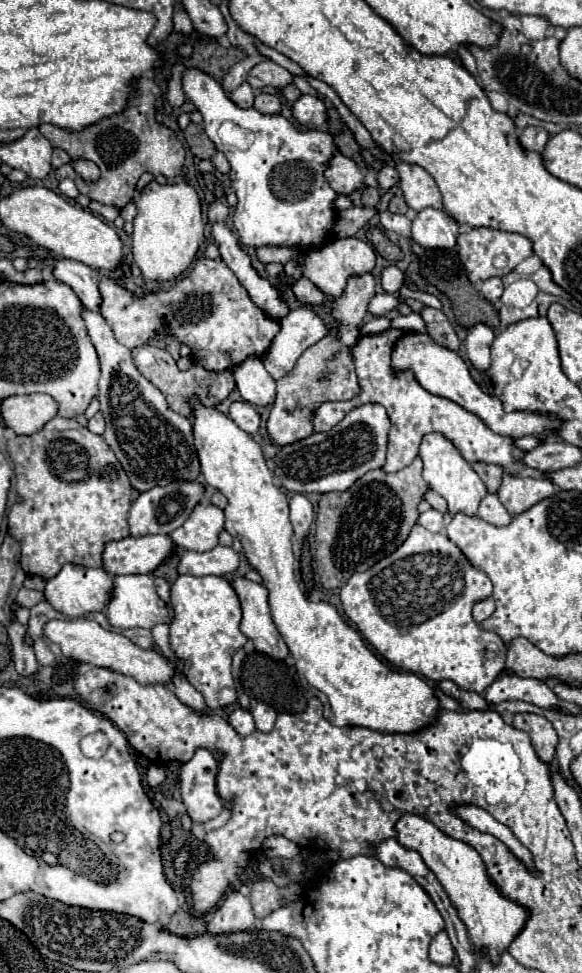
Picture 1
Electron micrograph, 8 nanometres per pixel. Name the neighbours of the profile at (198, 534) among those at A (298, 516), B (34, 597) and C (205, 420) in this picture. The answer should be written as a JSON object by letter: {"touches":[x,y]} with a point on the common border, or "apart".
{"A":"apart","B":"apart","C":{"touches":[224,518]}}

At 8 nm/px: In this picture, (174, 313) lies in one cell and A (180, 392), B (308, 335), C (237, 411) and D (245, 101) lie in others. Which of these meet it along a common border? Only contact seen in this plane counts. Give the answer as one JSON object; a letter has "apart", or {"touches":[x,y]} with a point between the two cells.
{"A":{"touches":[212,370]},"B":{"touches":[273,340]},"C":"apart","D":"apart"}

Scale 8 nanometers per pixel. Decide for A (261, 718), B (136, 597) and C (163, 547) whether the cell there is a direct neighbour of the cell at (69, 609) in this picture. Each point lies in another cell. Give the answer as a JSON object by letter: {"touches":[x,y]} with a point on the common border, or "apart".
{"A":"apart","B":{"touches":[110,592]},"C":{"touches":[107,571]}}

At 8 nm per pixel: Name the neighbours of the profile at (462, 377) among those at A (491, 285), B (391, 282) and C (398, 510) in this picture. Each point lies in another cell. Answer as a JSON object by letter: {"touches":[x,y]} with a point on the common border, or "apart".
{"A":"apart","B":"apart","C":"apart"}

